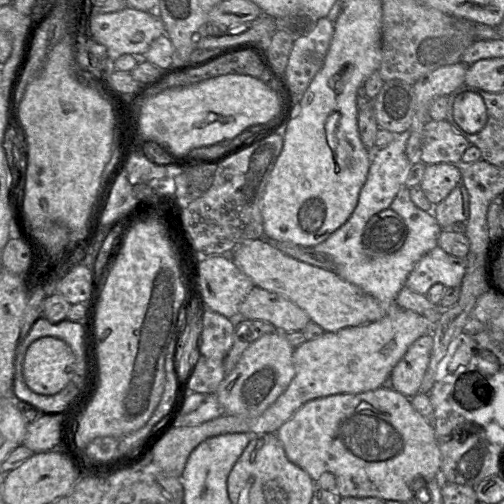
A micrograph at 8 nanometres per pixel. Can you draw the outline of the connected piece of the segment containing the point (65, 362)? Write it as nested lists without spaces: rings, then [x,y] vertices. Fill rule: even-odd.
[[[42,337],[26,351],[23,362],[24,383],[37,394],[56,394],[71,379],[74,362],[74,354],[64,341]]]

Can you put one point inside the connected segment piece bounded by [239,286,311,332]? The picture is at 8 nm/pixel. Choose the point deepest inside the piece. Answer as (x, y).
(260, 304)

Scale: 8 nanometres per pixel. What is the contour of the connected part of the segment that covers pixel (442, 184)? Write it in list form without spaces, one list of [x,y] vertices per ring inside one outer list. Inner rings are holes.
[[[434,163],[427,164],[419,184],[427,199],[436,205],[444,200],[461,182],[460,164]]]

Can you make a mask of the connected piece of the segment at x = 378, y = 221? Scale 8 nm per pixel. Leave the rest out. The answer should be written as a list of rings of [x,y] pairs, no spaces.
[[[389,207],[374,214],[366,223],[362,235],[363,252],[371,258],[394,253],[406,237],[403,218]]]

